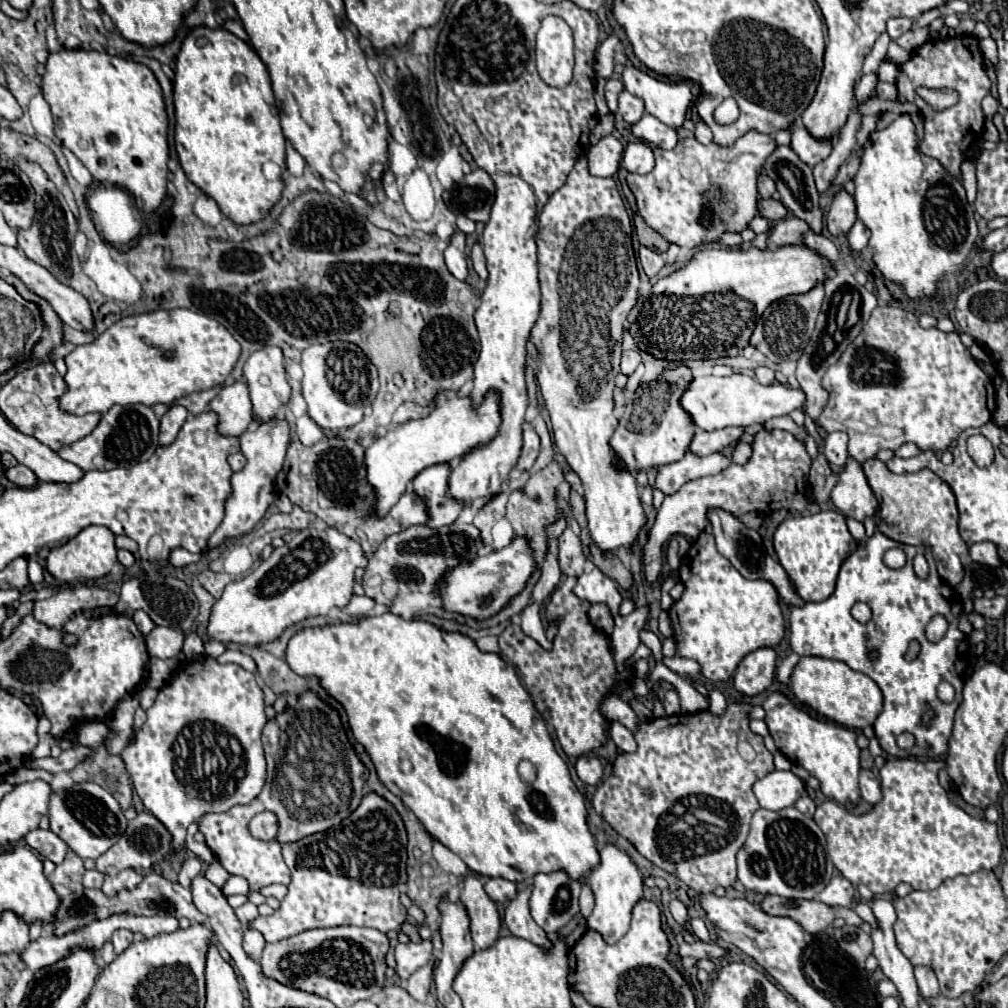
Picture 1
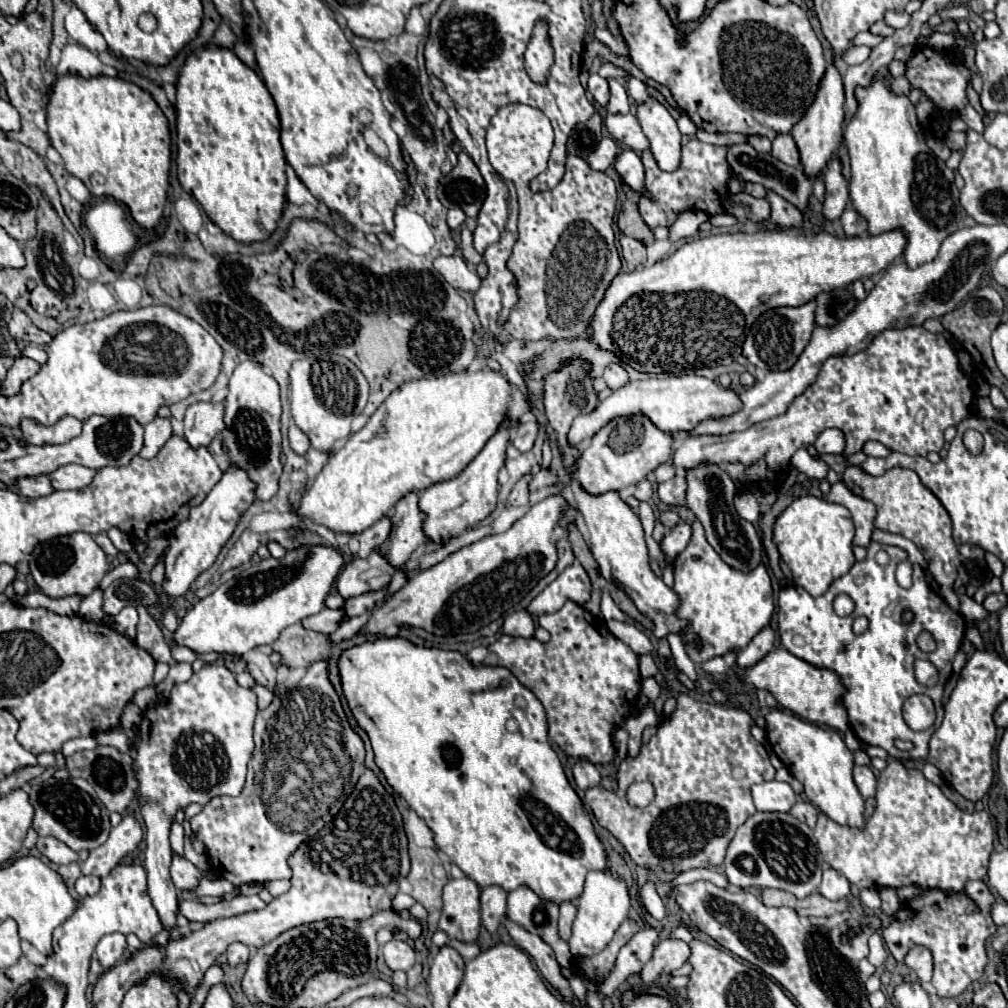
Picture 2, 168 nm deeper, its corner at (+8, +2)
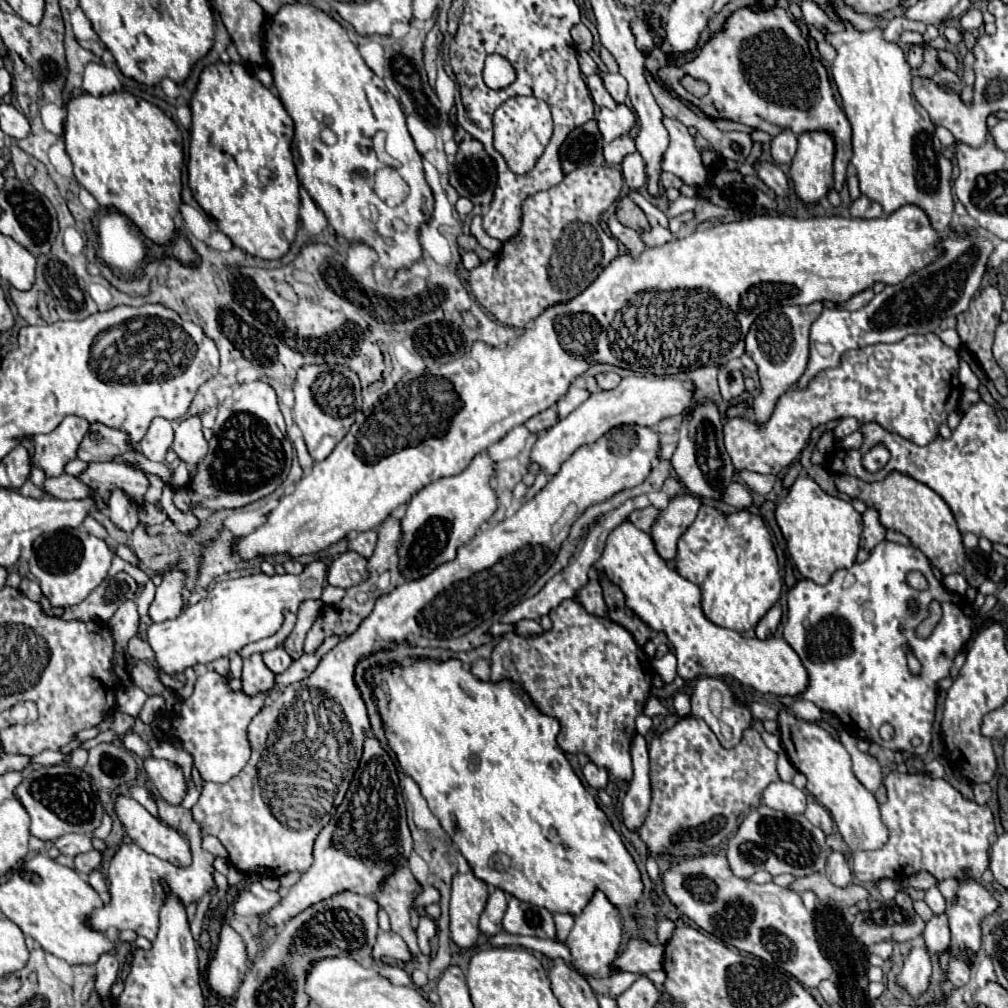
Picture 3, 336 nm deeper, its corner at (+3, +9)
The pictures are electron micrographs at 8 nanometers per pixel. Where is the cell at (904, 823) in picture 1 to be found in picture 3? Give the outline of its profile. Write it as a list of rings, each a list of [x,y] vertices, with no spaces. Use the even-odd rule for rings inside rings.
[[[897,770],[889,772],[883,778],[883,784],[887,788],[887,802],[881,806],[881,818],[883,824],[889,830],[889,840],[877,848],[877,850],[859,850],[851,852],[849,846],[843,842],[839,832],[833,832],[827,836],[827,846],[835,852],[841,852],[849,856],[853,874],[859,882],[879,882],[883,878],[889,880],[907,880],[909,876],[917,872],[929,872],[939,882],[943,878],[965,878],[967,872],[973,880],[981,880],[983,872],[989,868],[989,848],[991,848],[991,834],[995,832],[995,822],[989,806],[979,806],[977,802],[965,800],[949,782],[943,778],[931,778],[927,774],[901,774]]]

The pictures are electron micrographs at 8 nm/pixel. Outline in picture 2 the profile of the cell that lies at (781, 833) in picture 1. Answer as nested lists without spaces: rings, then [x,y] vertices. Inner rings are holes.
[[[754,813],[736,831],[724,857],[724,873],[736,887],[774,887],[794,893],[798,899],[814,893],[822,879],[822,859],[814,843],[814,831],[788,813]]]

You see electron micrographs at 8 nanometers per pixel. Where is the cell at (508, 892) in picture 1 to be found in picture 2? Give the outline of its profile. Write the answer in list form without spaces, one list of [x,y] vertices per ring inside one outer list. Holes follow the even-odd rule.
[[[484,887],[480,895],[482,903],[482,927],[488,933],[496,933],[500,923],[506,917],[506,897],[508,893],[502,887]]]

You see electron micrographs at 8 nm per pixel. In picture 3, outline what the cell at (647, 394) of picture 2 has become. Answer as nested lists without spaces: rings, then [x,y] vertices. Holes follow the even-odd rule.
[[[629,376],[623,378],[621,384],[613,390],[601,390],[591,394],[577,410],[573,410],[567,418],[559,420],[551,426],[533,446],[531,460],[543,466],[547,474],[557,474],[559,466],[583,444],[591,444],[599,440],[605,432],[619,424],[641,424],[649,428],[657,428],[663,418],[679,416],[693,406],[695,388],[687,388],[681,380],[675,378],[647,378],[647,376]]]

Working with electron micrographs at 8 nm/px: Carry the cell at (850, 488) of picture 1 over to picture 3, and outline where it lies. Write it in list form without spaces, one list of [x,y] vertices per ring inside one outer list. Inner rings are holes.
[[[867,506],[863,512],[863,534],[861,534],[861,548],[871,550],[875,544],[879,544],[885,538],[885,526],[879,522],[877,508]]]

